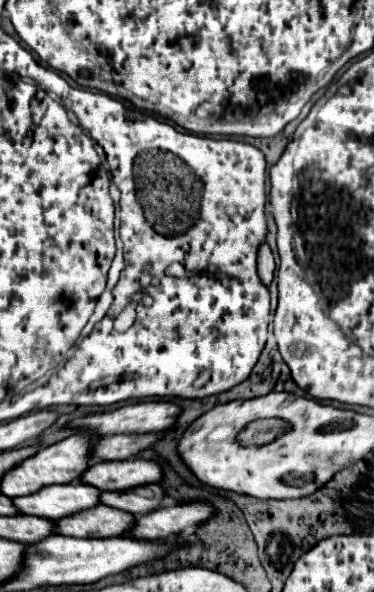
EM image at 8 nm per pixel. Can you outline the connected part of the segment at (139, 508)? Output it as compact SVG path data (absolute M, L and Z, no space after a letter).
M143 484L125 492L103 492L101 504L127 510L135 516L145 516L159 508L159 502L165 498L165 490L159 484Z

